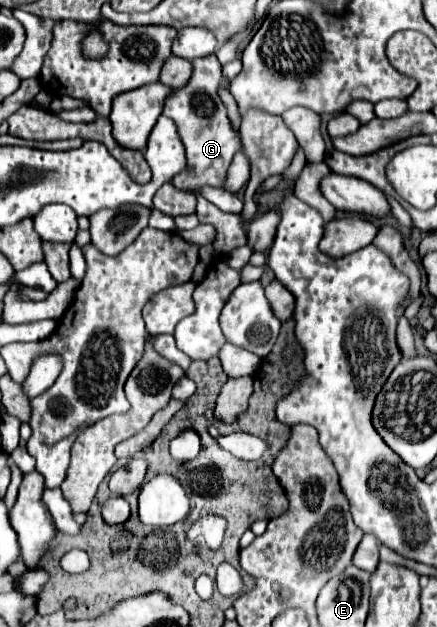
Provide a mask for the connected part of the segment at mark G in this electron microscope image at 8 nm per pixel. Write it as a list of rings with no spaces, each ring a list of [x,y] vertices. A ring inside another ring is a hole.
[[[211,54],[211,56],[203,56],[203,58],[193,58],[191,62],[193,62],[193,74],[191,74],[189,82],[183,88],[179,88],[167,96],[163,114],[175,122],[179,138],[185,146],[185,156],[187,156],[187,170],[179,172],[171,182],[179,190],[197,192],[197,188],[203,184],[209,184],[215,188],[223,186],[227,168],[229,168],[235,152],[241,150],[241,140],[239,140],[237,132],[233,130],[233,126],[227,118],[227,110],[217,92],[219,84],[221,84],[219,60]]]

